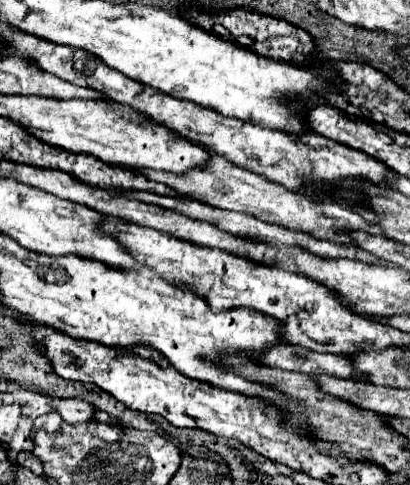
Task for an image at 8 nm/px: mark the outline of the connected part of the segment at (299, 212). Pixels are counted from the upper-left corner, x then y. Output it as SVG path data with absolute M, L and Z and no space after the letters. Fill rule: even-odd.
M212 154L210 160L204 166L192 168L182 174L172 174L164 170L152 170L152 168L132 168L134 172L146 176L152 182L160 182L164 186L170 186L176 190L182 198L190 198L214 208L222 210L234 210L234 212L244 212L254 218L260 218L270 224L280 224L284 228L296 230L296 232L308 232L316 238L340 242L340 244L350 244L346 236L334 236L334 228L366 228L368 232L382 234L378 228L366 224L362 216L358 216L354 210L348 210L344 206L332 204L332 202L316 202L310 196L302 196L298 192L290 192L288 188L282 188L282 184L274 184L266 180L264 176L254 176L254 172L246 168L238 168L230 164L224 156Z

